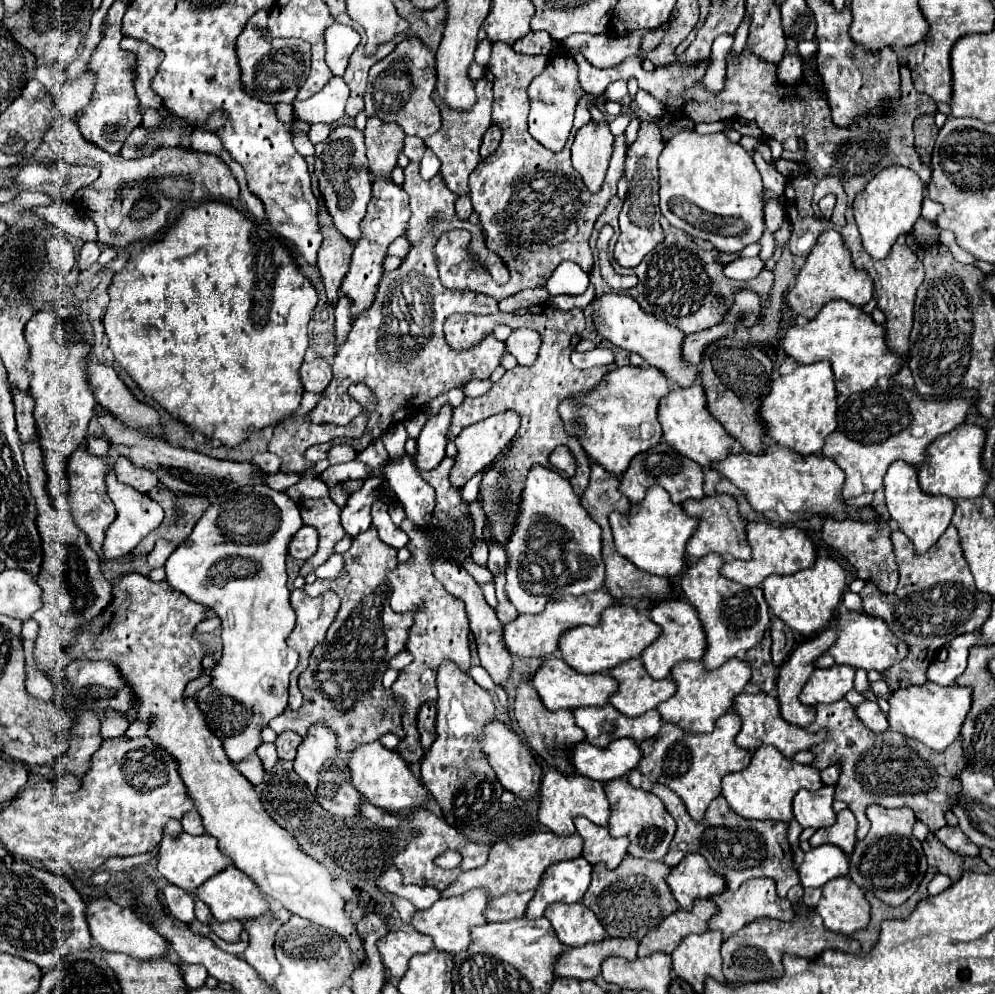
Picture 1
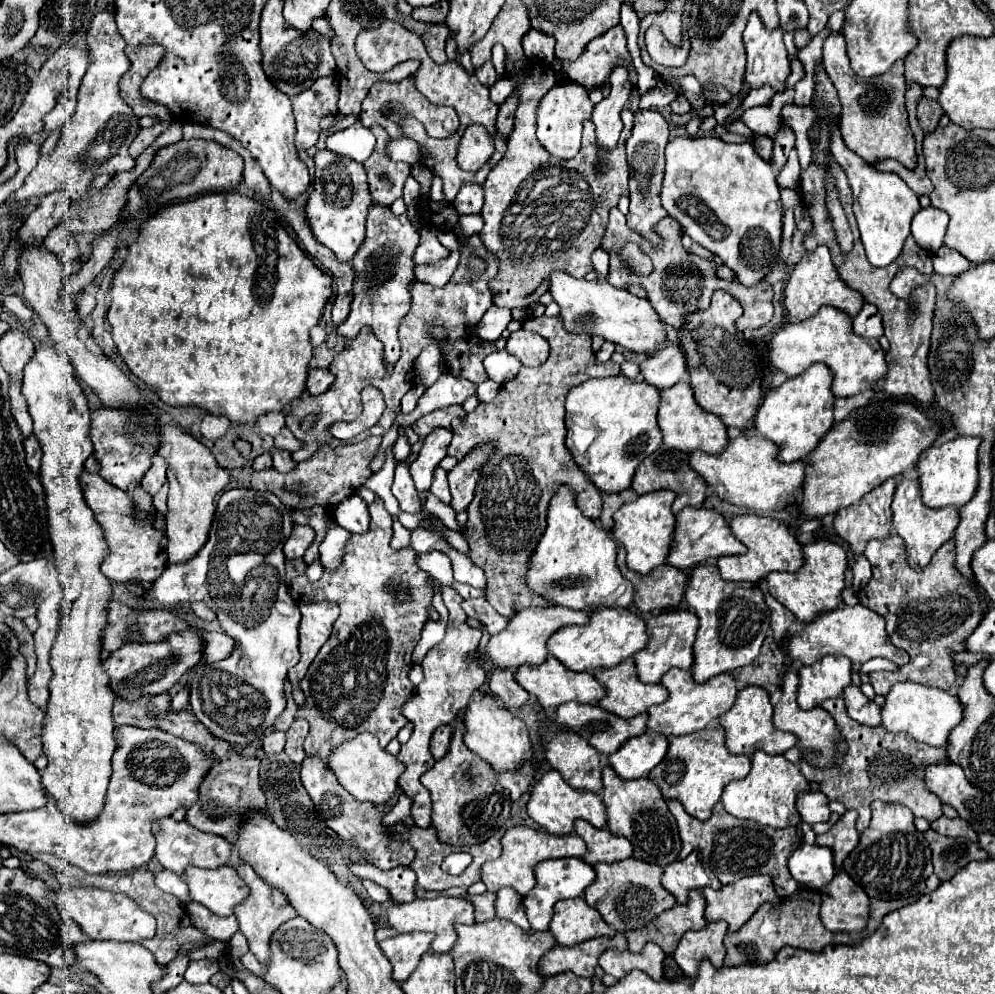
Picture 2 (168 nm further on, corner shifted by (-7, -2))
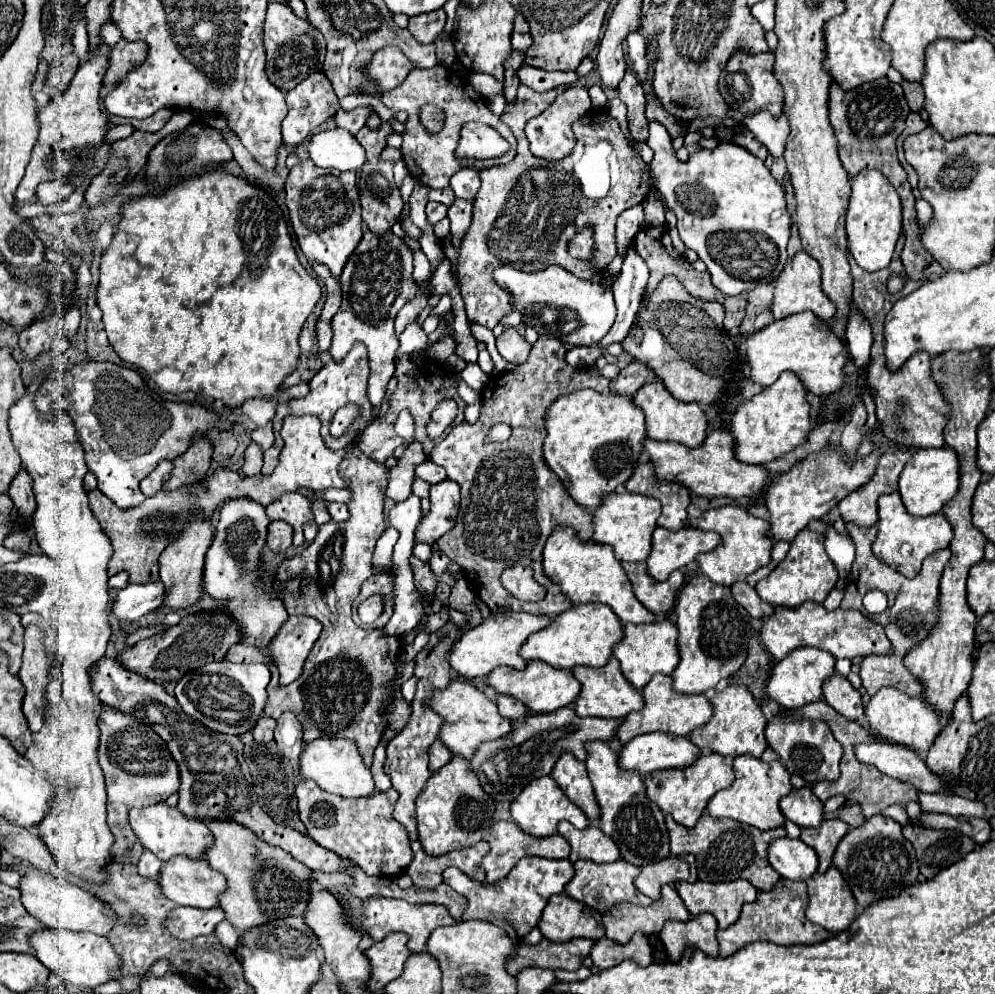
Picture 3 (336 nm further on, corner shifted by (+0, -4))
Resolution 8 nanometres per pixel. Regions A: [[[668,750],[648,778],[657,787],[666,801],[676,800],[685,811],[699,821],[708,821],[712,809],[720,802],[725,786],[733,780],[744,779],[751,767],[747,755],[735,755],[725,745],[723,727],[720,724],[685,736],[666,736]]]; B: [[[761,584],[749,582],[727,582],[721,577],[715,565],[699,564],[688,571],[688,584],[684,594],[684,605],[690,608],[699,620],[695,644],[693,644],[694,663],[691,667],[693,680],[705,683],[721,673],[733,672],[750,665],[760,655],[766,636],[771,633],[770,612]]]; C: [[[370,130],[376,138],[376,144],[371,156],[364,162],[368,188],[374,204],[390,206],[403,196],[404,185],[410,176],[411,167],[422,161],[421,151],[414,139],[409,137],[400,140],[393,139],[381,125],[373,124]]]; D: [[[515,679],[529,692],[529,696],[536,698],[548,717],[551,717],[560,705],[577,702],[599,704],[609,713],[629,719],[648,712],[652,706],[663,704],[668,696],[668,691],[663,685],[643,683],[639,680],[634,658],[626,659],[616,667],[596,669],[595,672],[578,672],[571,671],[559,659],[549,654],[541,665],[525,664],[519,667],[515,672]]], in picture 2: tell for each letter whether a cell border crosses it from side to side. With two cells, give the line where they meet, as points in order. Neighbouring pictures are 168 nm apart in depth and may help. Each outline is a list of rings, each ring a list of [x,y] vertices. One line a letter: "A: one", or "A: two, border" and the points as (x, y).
A: one
B: one
C: two, border (391, 137), (386, 146), (388, 156), (393, 160), (405, 161), (411, 166)
D: two, border (594, 672), (594, 676), (604, 686), (605, 690), (598, 703)

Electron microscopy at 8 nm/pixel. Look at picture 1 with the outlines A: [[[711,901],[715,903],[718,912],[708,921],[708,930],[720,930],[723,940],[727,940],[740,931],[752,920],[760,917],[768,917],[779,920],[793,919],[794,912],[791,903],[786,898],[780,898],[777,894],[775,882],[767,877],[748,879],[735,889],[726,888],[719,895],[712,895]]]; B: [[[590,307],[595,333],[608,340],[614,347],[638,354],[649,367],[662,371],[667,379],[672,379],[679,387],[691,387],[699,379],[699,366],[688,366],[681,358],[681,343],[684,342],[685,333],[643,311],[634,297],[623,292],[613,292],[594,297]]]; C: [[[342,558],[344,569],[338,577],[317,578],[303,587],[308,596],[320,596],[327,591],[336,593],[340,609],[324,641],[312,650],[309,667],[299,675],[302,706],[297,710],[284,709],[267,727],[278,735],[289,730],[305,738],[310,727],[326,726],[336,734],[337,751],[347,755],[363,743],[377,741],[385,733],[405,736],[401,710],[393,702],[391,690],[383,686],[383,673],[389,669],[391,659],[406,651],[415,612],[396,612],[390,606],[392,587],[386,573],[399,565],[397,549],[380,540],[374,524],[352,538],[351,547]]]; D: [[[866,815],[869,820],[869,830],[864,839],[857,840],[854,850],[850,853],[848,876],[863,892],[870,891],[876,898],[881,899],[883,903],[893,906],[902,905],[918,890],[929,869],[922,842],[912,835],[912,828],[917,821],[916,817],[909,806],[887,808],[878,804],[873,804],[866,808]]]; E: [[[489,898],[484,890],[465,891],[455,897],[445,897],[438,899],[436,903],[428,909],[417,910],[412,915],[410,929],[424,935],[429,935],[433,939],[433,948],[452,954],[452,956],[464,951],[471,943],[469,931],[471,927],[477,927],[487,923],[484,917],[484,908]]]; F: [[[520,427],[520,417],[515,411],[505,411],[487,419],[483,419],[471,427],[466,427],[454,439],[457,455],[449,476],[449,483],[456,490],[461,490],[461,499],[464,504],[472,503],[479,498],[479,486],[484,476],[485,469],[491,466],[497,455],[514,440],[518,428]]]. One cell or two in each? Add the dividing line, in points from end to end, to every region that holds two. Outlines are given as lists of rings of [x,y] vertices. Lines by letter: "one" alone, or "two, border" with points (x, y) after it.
A: one
B: one
C: one
D: one
E: one
F: two, border (484, 470), (480, 470), (461, 490)

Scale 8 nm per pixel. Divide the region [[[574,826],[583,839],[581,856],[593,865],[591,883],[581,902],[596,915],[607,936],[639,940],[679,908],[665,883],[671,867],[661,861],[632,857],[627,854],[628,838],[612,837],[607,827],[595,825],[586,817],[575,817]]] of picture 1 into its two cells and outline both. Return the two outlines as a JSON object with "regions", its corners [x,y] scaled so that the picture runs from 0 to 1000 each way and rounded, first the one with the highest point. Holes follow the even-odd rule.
{"regions":[[[[578,822],[578,837],[586,844],[584,861],[593,868],[606,867],[610,874],[621,873],[625,864],[630,859],[632,844],[615,842],[610,832],[598,830],[589,822]]],[[[629,859],[621,873],[610,874],[608,868],[596,870],[594,888],[585,902],[585,909],[599,921],[610,942],[640,945],[647,943],[682,913],[668,888],[674,872],[664,866],[652,866]]]]}

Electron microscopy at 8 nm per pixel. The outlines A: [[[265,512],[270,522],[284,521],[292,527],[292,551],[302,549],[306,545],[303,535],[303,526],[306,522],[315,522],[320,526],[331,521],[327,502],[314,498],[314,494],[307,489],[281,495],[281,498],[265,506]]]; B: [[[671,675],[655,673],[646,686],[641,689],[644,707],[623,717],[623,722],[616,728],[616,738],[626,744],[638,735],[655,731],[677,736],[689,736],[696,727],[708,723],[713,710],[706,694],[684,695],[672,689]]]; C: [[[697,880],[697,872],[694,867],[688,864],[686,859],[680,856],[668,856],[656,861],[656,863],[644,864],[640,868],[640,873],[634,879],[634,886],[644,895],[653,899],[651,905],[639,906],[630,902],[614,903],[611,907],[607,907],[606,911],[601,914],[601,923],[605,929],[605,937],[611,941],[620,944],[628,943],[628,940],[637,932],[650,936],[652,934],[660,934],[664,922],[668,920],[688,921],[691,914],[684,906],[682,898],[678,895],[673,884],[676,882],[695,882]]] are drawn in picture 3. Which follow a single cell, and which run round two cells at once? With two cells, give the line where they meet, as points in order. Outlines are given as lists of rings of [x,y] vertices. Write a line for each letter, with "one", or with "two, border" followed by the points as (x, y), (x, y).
A: two, border (298, 492), (309, 502), (313, 521)
B: one
C: two, border (672, 884), (665, 884), (660, 889), (659, 898), (653, 900)

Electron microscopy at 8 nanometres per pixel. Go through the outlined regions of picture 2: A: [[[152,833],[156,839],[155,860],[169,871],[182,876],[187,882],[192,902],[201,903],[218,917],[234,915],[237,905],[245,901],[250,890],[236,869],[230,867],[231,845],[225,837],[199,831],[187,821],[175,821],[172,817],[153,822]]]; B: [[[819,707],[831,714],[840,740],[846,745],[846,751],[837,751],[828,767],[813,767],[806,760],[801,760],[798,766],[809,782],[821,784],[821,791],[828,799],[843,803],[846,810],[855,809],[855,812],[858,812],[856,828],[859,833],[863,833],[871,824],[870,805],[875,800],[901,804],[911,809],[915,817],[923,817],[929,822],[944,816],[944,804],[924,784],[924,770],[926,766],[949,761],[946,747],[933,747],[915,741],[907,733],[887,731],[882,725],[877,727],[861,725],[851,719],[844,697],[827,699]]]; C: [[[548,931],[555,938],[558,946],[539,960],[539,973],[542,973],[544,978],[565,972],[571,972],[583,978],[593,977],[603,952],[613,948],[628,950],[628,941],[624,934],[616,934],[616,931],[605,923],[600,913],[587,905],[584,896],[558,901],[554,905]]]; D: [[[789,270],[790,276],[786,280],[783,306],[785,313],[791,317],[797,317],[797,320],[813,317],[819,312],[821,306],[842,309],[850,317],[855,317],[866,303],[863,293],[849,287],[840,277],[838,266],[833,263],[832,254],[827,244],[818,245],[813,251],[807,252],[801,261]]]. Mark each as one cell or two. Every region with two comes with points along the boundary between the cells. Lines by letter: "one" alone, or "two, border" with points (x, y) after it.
A: two, border (228, 864), (217, 868), (192, 866), (188, 867), (182, 875)
B: one
C: two, border (616, 934), (611, 937), (595, 936), (570, 946), (558, 946)
D: one

